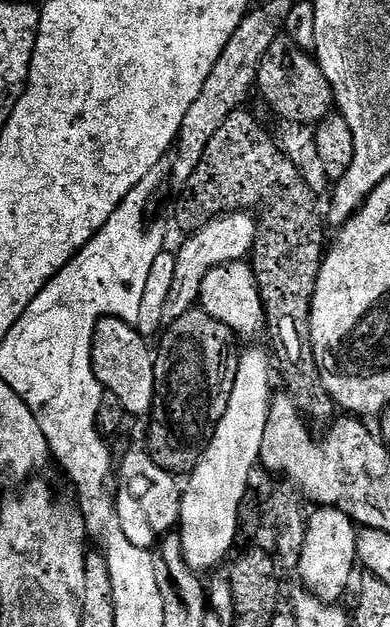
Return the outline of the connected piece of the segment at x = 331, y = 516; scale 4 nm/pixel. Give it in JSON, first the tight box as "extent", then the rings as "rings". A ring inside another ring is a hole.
{"extent":[297,506,357,602],"rings":[[[319,506],[311,521],[306,521],[303,549],[299,551],[297,573],[303,579],[302,587],[324,602],[342,601],[343,591],[351,580],[351,571],[357,568],[355,542],[357,525],[342,508]]]}

